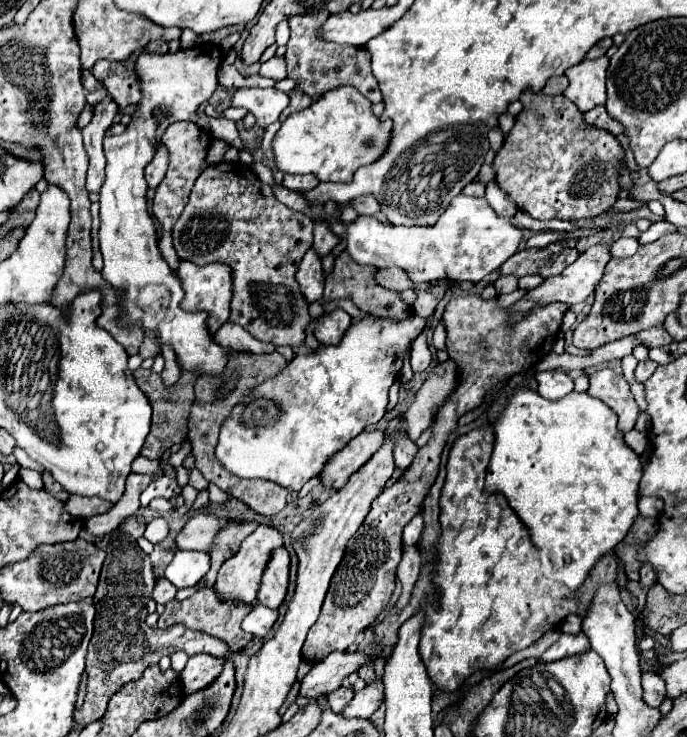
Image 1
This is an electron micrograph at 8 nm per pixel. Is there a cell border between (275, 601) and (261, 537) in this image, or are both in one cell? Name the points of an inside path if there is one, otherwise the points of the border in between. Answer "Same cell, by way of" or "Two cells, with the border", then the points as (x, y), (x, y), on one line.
Two cells, with the border (255, 603), (257, 593), (259, 590), (259, 585), (264, 570), (266, 569), (267, 561), (270, 557), (271, 551), (279, 547), (284, 547)

